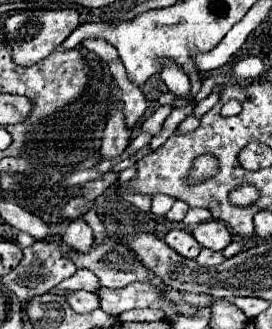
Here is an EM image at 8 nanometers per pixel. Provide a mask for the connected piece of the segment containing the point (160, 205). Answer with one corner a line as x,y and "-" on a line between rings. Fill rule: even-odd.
156,194
152,197
151,211
156,216
163,217
171,209
175,199
165,194

